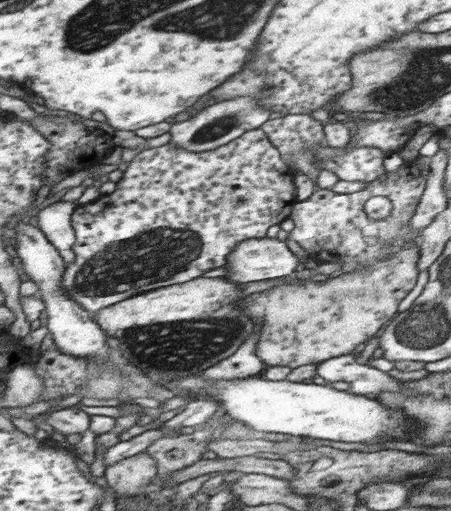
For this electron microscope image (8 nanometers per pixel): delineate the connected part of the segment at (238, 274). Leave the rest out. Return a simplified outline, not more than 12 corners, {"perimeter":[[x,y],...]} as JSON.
{"perimeter":[[275,235],[241,242],[225,278],[245,284],[289,277],[300,263]]}

